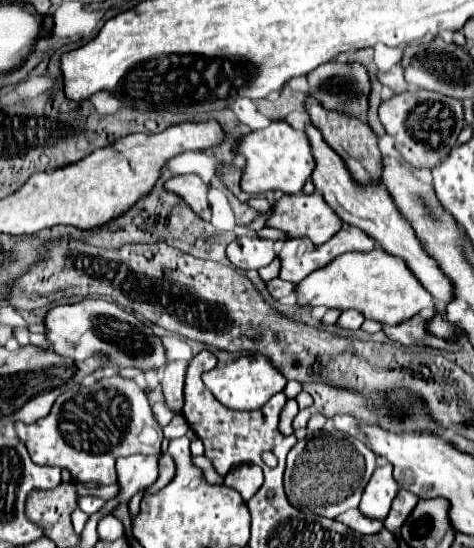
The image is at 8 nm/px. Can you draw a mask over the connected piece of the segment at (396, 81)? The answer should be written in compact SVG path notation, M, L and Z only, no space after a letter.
M395 65L395 67L391 69L391 73L387 73L387 75L379 75L379 79L381 79L383 85L391 87L395 93L403 93L403 91L409 89L409 85L407 85L405 79L403 79L403 73L401 73L401 67L399 67L399 65Z

